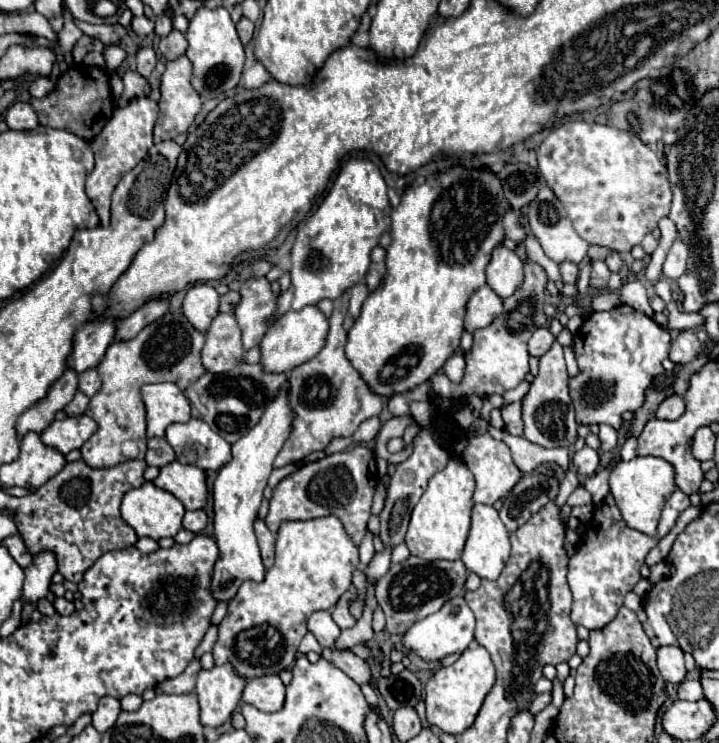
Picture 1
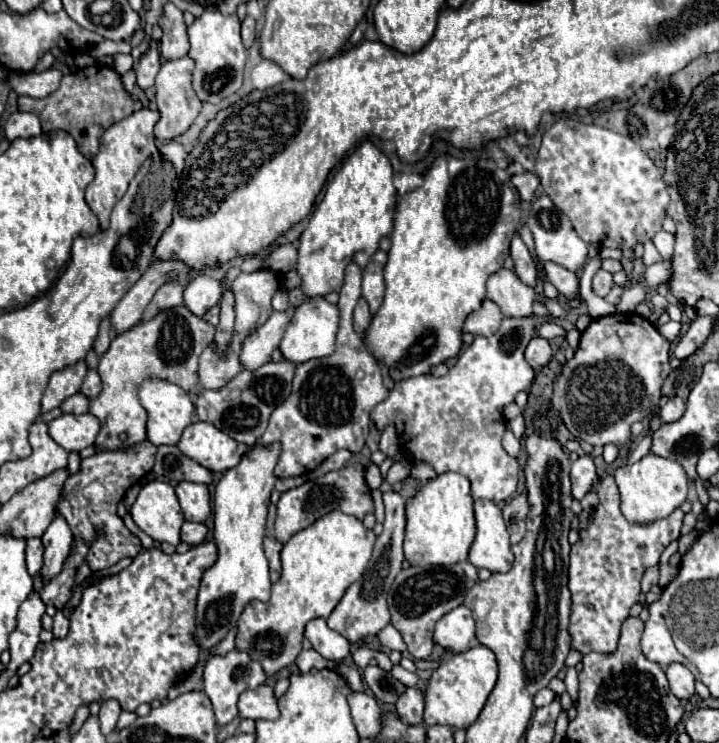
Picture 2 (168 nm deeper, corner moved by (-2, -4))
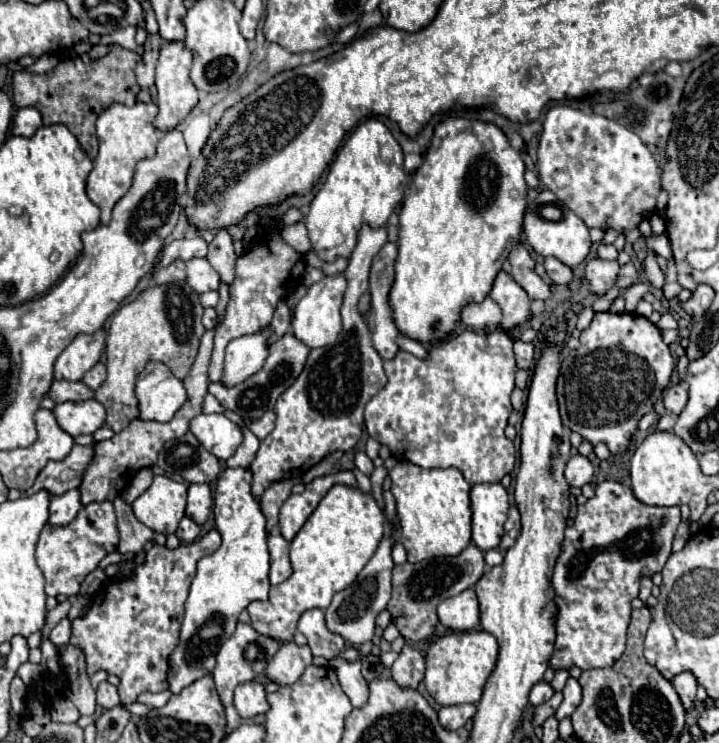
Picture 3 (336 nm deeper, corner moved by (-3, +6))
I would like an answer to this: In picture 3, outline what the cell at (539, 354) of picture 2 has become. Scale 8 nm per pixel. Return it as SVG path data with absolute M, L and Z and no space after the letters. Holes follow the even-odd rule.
M516 341L514 343L514 355L516 355L518 369L530 369L534 363L534 345L524 343L524 341Z

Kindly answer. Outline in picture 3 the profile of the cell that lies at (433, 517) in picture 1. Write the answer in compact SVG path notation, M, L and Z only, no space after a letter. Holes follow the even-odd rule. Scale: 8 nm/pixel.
M398 461L390 471L390 481L400 519L400 537L410 563L458 555L470 545L470 483L460 469L422 469L410 461Z

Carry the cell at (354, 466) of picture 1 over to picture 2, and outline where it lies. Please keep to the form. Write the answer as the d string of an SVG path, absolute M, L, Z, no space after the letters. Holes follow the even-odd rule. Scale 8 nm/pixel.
M347 465L339 471L331 471L315 481L307 481L301 487L295 487L281 495L277 503L277 521L275 521L275 539L281 543L287 543L291 535L303 531L305 527L313 525L319 517L327 515L331 509L341 509L349 515L355 515L357 519L363 519L367 513L373 511L373 501L369 487L365 483L365 471L357 465Z

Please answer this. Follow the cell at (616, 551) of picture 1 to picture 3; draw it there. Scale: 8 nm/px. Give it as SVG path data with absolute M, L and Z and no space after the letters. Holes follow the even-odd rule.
M606 479L602 483L596 485L596 495L592 499L586 501L586 505L578 505L578 515L574 519L574 525L566 529L566 539L562 543L562 553L556 561L556 569L554 569L554 577L552 577L552 585L554 585L554 591L556 591L556 605L558 605L558 621L556 621L556 645L554 645L554 655L550 659L550 665L554 669L570 669L572 665L578 665L580 669L594 669L594 667L608 667L612 665L614 661L618 661L618 657L624 653L624 647L626 647L626 627L630 623L630 611L632 611L632 605L630 601L634 597L638 597L638 589L640 589L640 579L644 575L654 575L658 571L662 571L662 567L666 565L670 553L672 553L672 539L674 539L674 533L680 525L680 507L650 507L650 505L644 505L640 503L630 487L618 483L618 481L612 481L612 479Z

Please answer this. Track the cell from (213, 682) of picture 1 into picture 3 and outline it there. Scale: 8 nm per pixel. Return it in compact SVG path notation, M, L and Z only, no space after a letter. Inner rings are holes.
M238 623L234 635L230 639L226 639L218 651L218 657L216 657L216 667L212 671L212 677L214 677L214 683L216 683L216 691L220 695L220 701L224 707L232 705L232 693L234 693L234 687L244 683L244 681L252 681L256 679L268 665L268 661L276 655L280 643L270 639L270 637L264 637L260 633L256 633L250 625L242 625Z

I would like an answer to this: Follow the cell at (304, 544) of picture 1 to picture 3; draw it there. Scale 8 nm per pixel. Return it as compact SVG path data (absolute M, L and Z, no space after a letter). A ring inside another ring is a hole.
M334 485L290 543L292 575L270 589L268 601L252 601L248 605L252 627L280 643L292 641L300 615L314 607L326 609L334 593L346 589L370 561L384 535L384 521L386 517L372 495Z

